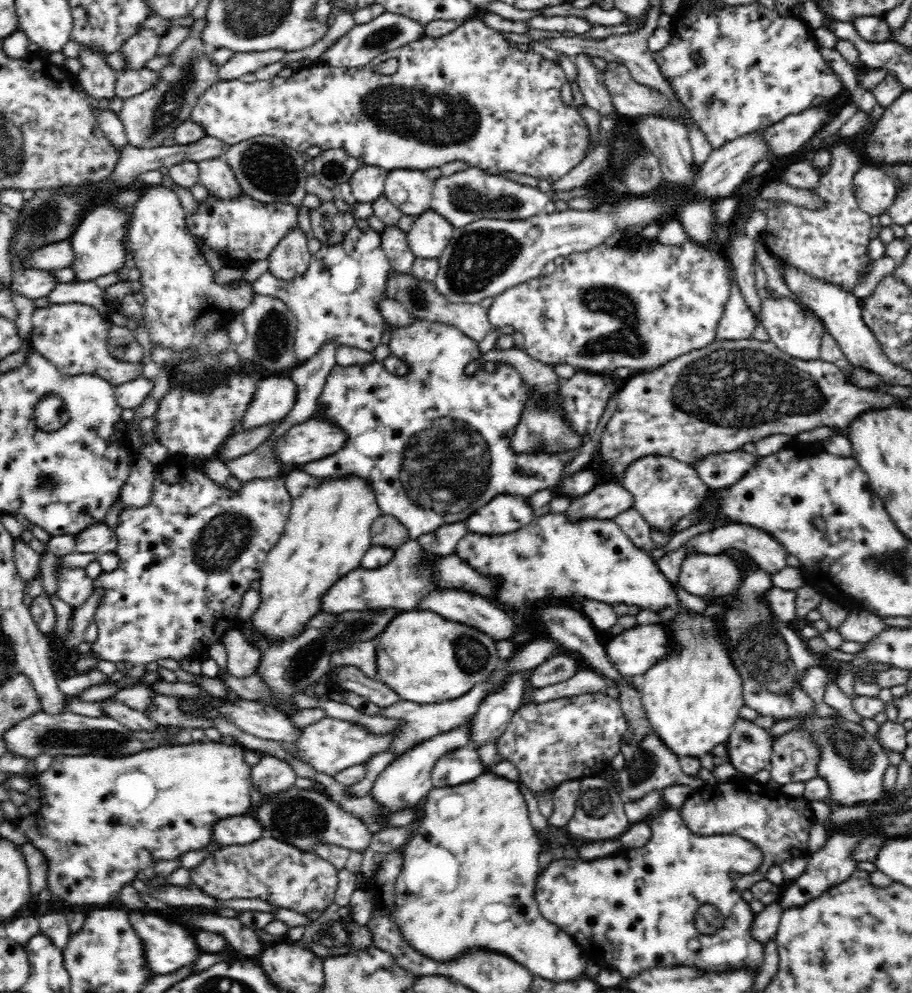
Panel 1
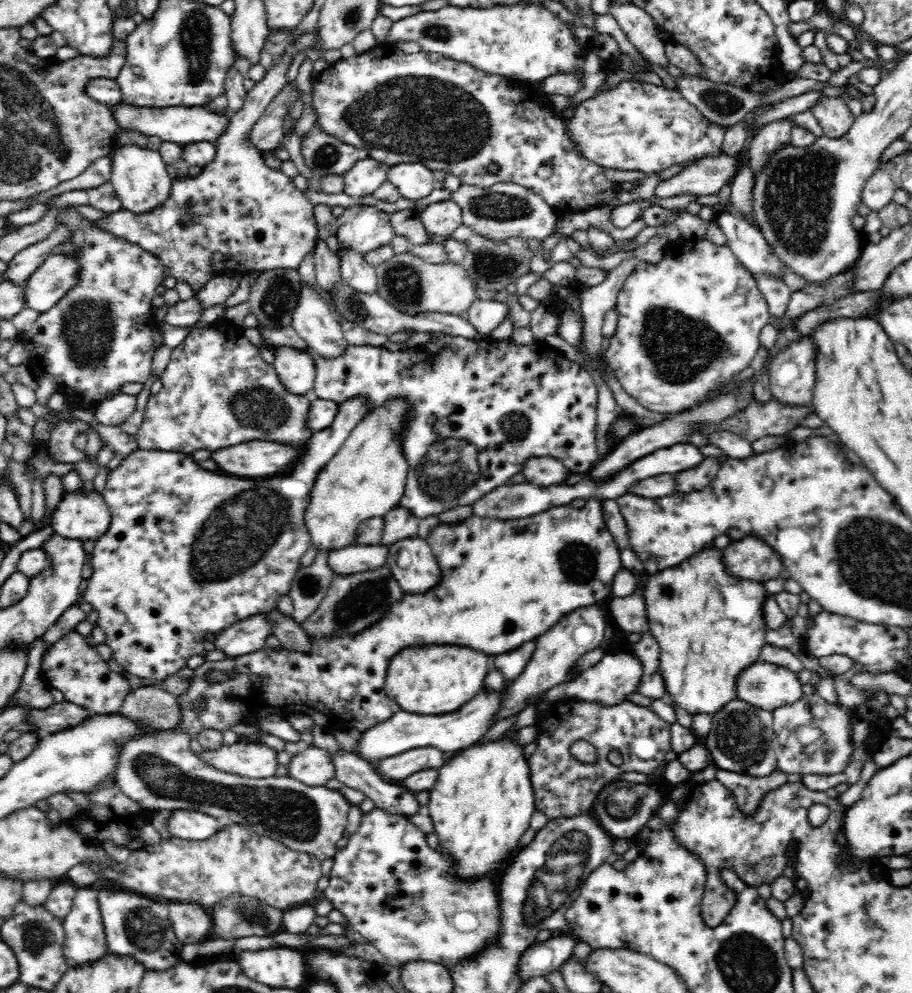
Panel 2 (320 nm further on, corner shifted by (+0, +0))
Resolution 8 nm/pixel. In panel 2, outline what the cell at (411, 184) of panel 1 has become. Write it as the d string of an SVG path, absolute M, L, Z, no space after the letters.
M402 162L388 167L387 180L406 198L424 198L435 189L433 170L418 162Z

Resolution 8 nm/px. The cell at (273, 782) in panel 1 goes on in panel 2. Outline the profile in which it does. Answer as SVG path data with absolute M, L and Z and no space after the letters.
M311 745L293 756L289 776L308 786L325 786L337 773L331 756L327 749Z

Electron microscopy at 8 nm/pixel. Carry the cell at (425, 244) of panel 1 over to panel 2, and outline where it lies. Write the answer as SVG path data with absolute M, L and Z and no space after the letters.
M454 200L428 204L420 213L422 225L436 237L450 237L458 226L464 225L464 212Z

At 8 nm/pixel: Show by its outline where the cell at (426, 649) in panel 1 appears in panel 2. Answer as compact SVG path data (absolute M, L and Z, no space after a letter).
M462 646L407 648L392 659L387 672L385 693L408 713L440 716L454 712L472 700L484 686L484 678L490 666L490 656Z

